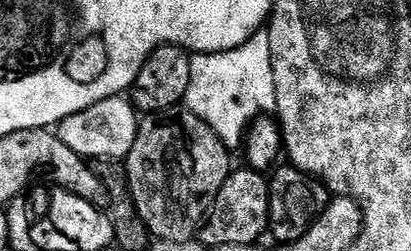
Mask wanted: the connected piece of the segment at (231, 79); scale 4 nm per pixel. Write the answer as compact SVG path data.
M259 37L250 39L236 49L225 50L216 54L198 52L192 56L192 82L186 100L187 111L198 118L218 120L218 118L234 118L234 122L247 120L249 123L259 119L264 112L275 108L278 98L276 88L276 70L274 68L274 54L267 40Z

